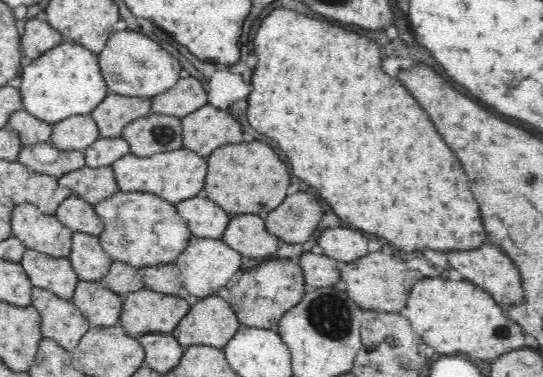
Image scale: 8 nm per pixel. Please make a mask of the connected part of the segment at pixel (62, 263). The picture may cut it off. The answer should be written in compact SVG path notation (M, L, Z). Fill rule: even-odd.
M24 250L20 264L30 284L34 287L48 289L56 296L72 301L74 288L80 280L67 258L54 258L50 255L32 250Z

